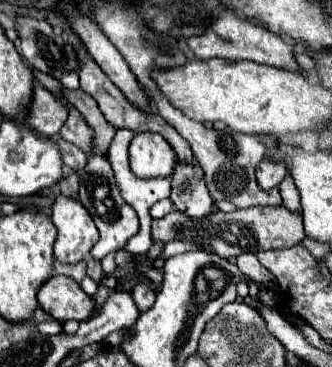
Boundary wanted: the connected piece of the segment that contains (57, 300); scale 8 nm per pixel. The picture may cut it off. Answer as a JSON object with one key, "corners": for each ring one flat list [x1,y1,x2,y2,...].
{"corners":[[64,275,48,279,38,291,40,309,52,315,56,321,88,321,96,313,96,301,88,297,80,285]]}

